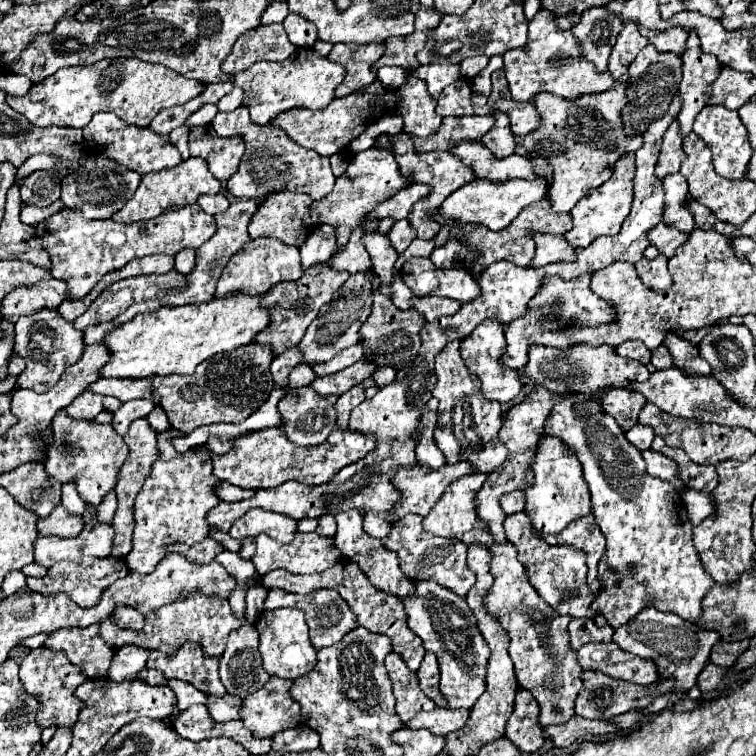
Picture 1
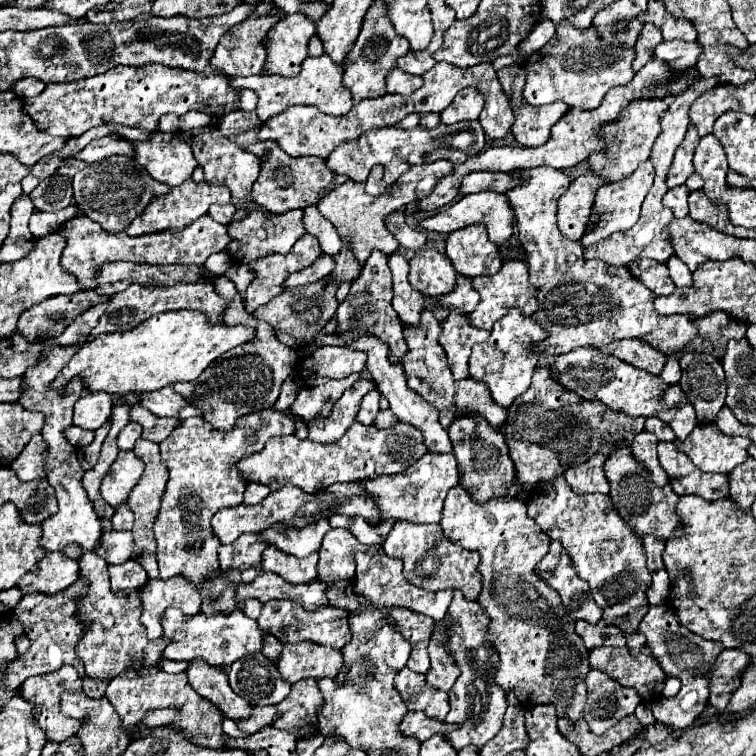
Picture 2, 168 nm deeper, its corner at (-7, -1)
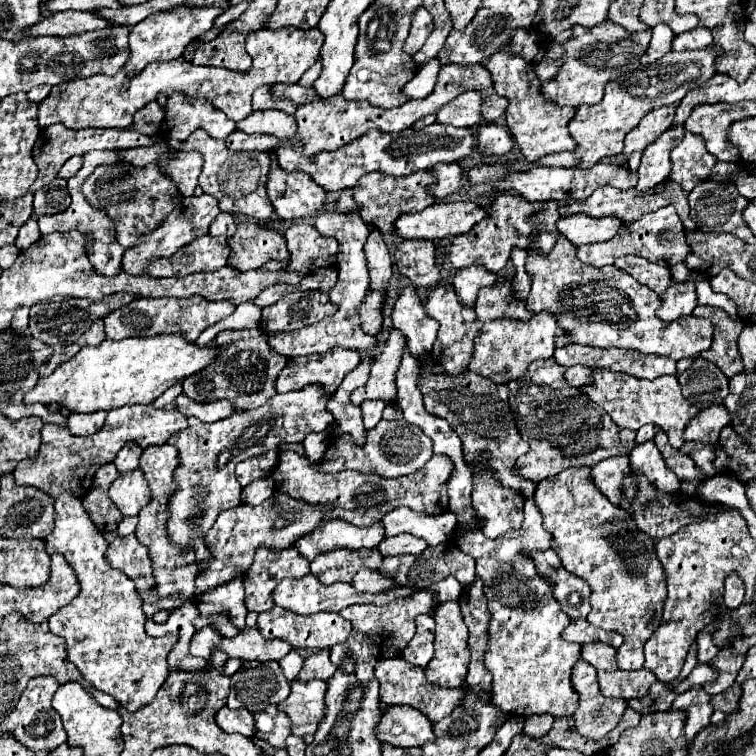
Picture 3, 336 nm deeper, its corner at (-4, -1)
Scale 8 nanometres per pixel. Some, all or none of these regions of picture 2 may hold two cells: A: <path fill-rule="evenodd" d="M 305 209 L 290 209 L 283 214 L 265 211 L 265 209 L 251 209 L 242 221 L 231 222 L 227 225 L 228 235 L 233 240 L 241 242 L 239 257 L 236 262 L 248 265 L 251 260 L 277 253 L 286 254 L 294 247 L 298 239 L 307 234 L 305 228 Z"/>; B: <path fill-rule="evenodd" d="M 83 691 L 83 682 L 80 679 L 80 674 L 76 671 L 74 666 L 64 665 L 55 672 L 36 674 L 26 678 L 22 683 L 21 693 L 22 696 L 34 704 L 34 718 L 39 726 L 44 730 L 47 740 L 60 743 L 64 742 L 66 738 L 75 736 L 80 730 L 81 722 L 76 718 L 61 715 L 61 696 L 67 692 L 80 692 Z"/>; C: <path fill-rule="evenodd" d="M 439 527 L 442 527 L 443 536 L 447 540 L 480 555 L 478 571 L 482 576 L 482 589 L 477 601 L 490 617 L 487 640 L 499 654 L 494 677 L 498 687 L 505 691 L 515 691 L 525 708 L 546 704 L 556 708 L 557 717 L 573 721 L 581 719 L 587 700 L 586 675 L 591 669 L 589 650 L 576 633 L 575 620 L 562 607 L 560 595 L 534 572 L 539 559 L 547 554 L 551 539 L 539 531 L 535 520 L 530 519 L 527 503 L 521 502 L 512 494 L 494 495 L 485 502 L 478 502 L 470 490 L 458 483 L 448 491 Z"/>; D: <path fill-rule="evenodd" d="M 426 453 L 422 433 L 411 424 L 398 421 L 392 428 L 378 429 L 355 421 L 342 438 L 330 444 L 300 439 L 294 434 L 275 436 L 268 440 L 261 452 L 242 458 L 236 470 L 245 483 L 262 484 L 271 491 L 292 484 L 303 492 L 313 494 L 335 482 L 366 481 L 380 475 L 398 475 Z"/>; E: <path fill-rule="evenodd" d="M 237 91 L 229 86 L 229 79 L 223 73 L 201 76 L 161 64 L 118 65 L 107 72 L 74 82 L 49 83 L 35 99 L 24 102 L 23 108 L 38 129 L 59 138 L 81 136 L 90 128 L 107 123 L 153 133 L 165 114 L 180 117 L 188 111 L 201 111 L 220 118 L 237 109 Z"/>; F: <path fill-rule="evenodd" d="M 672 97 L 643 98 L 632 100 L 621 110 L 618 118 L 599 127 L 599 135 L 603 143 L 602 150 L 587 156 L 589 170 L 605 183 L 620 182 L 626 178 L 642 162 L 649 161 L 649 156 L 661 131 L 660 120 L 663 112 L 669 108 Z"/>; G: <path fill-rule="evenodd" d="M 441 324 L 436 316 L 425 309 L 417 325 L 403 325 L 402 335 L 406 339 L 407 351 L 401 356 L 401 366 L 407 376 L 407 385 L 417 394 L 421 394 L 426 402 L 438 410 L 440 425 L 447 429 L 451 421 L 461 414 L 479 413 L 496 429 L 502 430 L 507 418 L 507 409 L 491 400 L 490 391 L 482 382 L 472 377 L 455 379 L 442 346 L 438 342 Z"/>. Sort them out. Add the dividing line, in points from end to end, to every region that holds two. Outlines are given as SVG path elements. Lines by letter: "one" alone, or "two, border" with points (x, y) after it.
A: one
B: one
C: one
D: one
E: one
F: one
G: one

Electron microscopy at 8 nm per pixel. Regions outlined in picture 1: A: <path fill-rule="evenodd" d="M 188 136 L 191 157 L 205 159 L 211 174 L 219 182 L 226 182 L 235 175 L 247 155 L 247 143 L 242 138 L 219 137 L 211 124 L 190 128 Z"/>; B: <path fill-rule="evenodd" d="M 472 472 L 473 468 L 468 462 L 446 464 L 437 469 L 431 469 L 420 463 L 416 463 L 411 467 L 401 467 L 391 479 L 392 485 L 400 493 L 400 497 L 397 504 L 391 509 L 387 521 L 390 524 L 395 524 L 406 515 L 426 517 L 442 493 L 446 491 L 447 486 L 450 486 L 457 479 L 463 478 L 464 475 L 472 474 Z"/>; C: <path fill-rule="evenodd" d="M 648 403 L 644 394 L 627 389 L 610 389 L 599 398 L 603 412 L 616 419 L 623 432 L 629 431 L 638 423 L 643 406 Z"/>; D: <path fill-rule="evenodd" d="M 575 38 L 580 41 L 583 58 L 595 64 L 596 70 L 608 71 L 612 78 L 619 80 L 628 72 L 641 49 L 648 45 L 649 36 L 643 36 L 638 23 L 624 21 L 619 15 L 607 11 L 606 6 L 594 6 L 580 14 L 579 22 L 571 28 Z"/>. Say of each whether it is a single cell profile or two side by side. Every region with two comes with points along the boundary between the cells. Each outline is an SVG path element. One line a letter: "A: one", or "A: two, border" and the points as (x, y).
A: one
B: one
C: one
D: two, border (624, 21), (610, 50), (607, 60), (608, 69)

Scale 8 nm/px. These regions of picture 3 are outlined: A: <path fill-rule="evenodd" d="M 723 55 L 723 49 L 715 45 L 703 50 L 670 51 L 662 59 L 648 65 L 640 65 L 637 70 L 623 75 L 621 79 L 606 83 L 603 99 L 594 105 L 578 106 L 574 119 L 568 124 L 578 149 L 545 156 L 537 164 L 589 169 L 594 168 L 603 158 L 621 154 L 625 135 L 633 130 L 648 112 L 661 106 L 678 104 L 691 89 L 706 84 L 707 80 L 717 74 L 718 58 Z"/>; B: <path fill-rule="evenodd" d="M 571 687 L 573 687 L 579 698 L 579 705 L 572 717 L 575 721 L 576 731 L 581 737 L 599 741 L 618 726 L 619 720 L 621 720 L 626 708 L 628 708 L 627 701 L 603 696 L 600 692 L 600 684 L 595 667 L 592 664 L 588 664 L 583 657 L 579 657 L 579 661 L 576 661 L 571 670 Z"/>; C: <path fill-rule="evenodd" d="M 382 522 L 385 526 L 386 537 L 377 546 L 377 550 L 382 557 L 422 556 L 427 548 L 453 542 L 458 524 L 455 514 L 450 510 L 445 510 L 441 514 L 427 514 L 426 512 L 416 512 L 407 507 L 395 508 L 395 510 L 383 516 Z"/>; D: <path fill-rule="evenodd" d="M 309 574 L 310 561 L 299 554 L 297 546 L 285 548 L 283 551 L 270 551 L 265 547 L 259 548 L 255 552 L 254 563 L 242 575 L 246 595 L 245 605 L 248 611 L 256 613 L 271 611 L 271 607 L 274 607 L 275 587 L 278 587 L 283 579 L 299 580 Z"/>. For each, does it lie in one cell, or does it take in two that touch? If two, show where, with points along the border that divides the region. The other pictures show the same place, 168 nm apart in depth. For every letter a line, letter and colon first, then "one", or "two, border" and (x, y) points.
A: one
B: one
C: two, border (386, 537), (408, 532), (421, 537), (430, 546)
D: one

